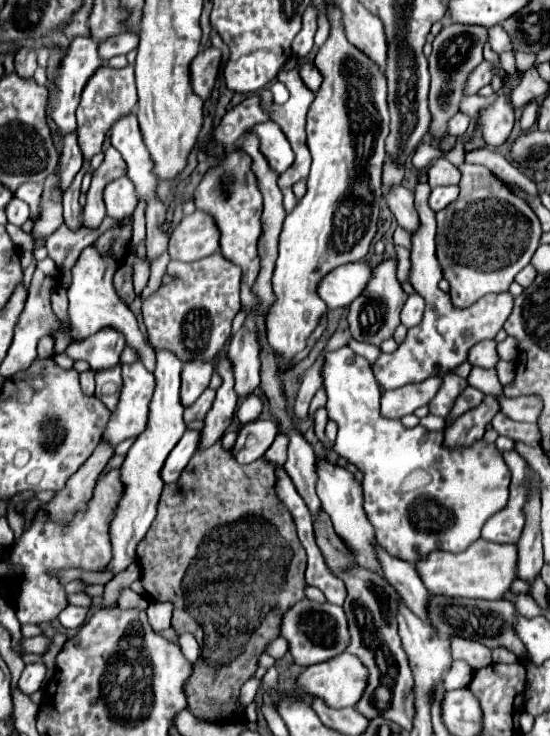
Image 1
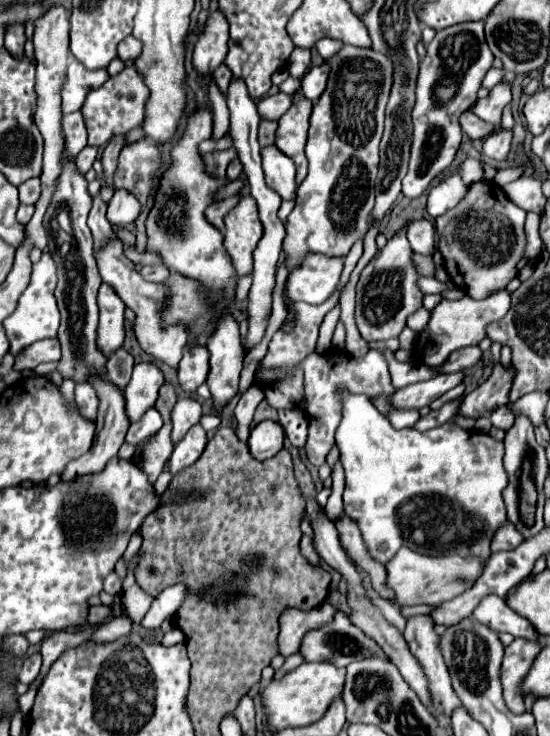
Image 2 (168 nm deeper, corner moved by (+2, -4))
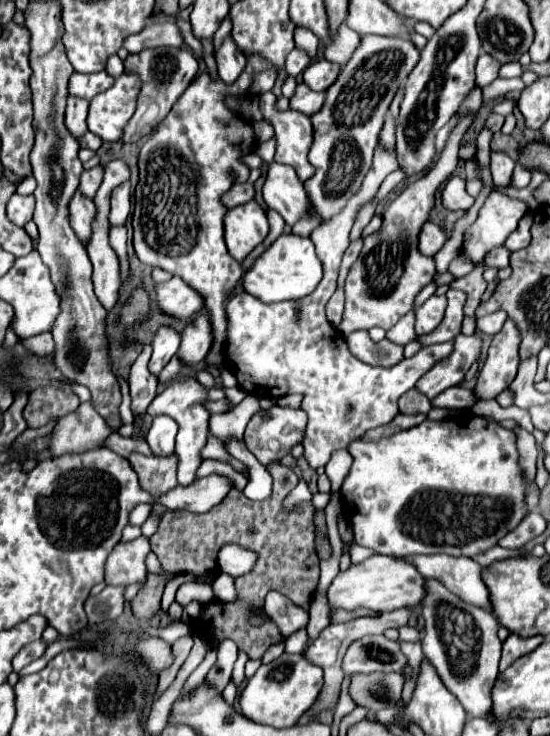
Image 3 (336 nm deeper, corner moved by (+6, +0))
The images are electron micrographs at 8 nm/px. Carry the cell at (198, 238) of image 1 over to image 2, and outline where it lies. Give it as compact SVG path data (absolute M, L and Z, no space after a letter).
M236 195L234 197L228 197L228 199L224 199L224 201L220 201L220 203L212 203L212 205L208 205L208 209L206 209L206 221L210 223L210 225L214 225L218 231L224 231L224 215L226 215L226 211L230 209L230 207L234 207L234 203L236 203Z

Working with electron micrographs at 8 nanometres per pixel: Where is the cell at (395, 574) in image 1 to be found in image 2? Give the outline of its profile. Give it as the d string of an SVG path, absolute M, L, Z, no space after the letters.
M428 615L408 617L404 639L428 675L432 695L440 699L440 707L444 707L444 711L452 713L452 709L460 705L460 699L456 699L456 693L450 685L450 673L440 651L440 637L434 631L434 621Z

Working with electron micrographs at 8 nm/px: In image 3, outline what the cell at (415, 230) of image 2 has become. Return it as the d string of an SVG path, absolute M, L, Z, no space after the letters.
M428 221L424 225L424 231L420 233L420 251L424 255L436 255L444 247L446 241L448 241L446 229Z

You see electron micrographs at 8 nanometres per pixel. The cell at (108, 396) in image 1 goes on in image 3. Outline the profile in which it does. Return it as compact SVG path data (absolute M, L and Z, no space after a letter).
M120 381L120 387L122 387L122 403L119 408L119 413L122 418L122 425L132 424L134 422L134 416L131 410L131 397L128 397L128 383L126 381Z

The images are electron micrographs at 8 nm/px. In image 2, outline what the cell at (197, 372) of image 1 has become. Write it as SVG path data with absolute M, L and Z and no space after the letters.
M190 345L184 351L184 357L178 365L178 383L180 389L190 395L194 393L208 377L208 349L200 345Z

